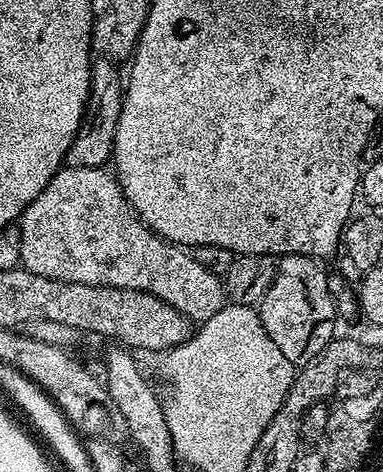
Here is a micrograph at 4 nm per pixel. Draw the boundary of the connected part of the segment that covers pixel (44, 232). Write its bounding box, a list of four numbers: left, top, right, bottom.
[19,167,227,323]

